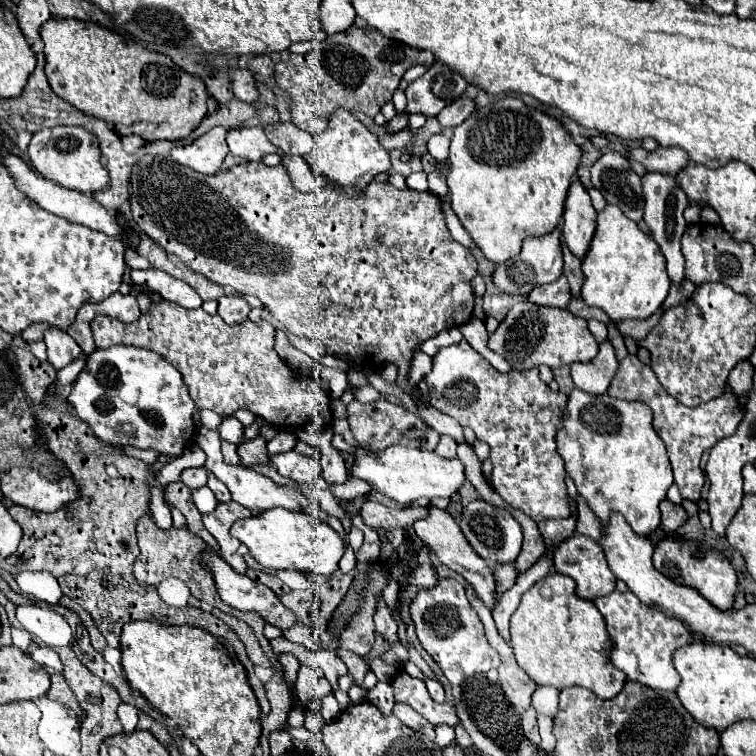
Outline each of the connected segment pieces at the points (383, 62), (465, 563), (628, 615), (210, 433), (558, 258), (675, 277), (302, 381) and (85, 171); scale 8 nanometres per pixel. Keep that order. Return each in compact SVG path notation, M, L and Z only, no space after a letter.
M351 26L327 36L319 48L305 56L291 54L287 62L279 62L275 66L275 82L291 96L291 122L315 136L327 124L327 116L335 108L375 116L381 106L391 100L403 74L413 64L433 64L433 60L435 56L431 52L419 52L403 42L389 40L375 28L361 30Z
M431 506L431 508L429 508L429 516L427 516L425 520L417 520L417 522L413 524L413 528L415 528L415 534L423 540L423 544L429 546L429 548L437 554L437 558L439 558L447 568L451 568L451 570L455 570L457 574L461 574L461 576L473 586L475 594L483 600L483 604L485 604L489 610L493 610L493 606L497 604L497 594L495 594L497 584L495 584L493 570L491 570L491 566L489 566L487 562L483 562L483 558L469 546L469 542L465 540L465 536L463 536L463 532L461 532L459 524L451 518L451 514L447 514L445 510L439 510L439 508L433 508L433 506Z
M629 590L627 592L611 592L607 596L593 600L597 610L603 614L607 622L609 636L615 642L611 660L615 666L619 666L629 680L637 680L653 690L669 690L675 692L681 684L681 676L677 674L673 666L673 652L685 644L703 642L705 638L697 632L691 632L685 628L685 624L677 618L669 618L663 612L659 612L653 606L647 606L639 602Z
M201 426L201 428L199 428L197 442L199 442L199 446L203 448L203 452L207 454L205 468L207 468L209 472L213 472L213 474L229 488L231 498L233 498L235 502L239 502L241 506L253 510L253 514L261 514L261 512L265 512L265 510L269 510L269 508L285 508L285 510L289 510L289 512L301 512L301 510L307 510L309 504L311 504L311 512L321 510L319 502L309 500L307 496L303 496L299 490L295 490L295 488L291 488L291 486L279 486L279 484L275 484L273 480L269 480L267 476L263 476L263 474L259 474L259 472L253 472L253 470L249 470L249 468L245 468L245 466L241 466L241 464L237 464L237 466L225 464L225 462L223 462L223 456L221 456L221 448L219 448L219 446L221 446L221 438L219 438L219 432L217 432L217 430L209 430L209 428Z
M557 226L553 232L543 234L543 236L531 236L523 240L521 252L513 258L507 260L505 264L499 264L493 274L493 282L497 288L509 294L529 294L531 288L539 284L549 284L557 280L563 274L563 254L561 254L561 228Z
M647 172L643 178L643 194L645 194L645 214L643 220L647 222L651 236L655 238L655 242L659 242L665 258L667 258L667 272L669 278L675 284L681 284L683 276L683 254L681 254L681 236L687 228L687 222L683 218L683 210L687 208L689 200L687 194L683 192L683 188L679 188L677 178L673 174L661 174L661 172Z
M161 300L157 304L151 304L151 310L147 314L141 314L139 320L125 324L121 320L109 318L109 316L95 316L91 322L91 332L97 348L109 348L115 344L135 344L143 348L151 348L163 358L167 358L169 364L173 364L187 384L189 396L197 404L197 408L209 408L221 416L231 416L239 408L251 410L255 416L263 418L267 424L275 428L295 428L310 422L316 426L326 426L332 420L331 408L329 408L329 396L321 388L319 378L311 374L299 374L293 372L275 352L275 328L267 320L251 322L245 320L243 324L229 326L223 322L219 314L207 314L203 308L187 310L175 302Z
M59 126L59 138L55 138L53 130L49 128L33 134L31 144L29 144L29 158L43 178L63 188L77 190L83 194L91 194L91 192L99 192L107 188L109 174L101 164L99 140L91 132L79 126Z

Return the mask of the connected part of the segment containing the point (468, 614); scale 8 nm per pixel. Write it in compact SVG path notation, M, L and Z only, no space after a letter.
M439 580L433 590L419 590L419 596L411 602L409 610L421 646L439 664L451 686L499 666L499 654L489 646L483 624L457 580Z

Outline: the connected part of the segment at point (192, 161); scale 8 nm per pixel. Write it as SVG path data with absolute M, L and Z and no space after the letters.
M219 126L211 128L207 134L199 136L193 144L173 148L171 158L201 174L215 174L219 172L223 158L229 154L225 136L227 136L225 128Z

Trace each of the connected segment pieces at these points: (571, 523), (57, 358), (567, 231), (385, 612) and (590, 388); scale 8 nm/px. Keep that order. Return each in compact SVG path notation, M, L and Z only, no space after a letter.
M569 518L569 520L543 520L539 522L539 532L543 534L545 542L559 542L559 540L565 540L569 538L573 532L575 532L575 524L577 520L575 518Z
M49 328L43 336L43 342L47 346L47 360L55 370L65 368L81 354L81 348L75 344L75 340L71 340L71 336L59 328Z
M575 180L569 188L569 196L565 202L563 240L577 258L585 258L595 228L597 228L597 212L589 200L587 188L579 180Z
M381 600L377 604L377 614L375 614L375 626L377 626L377 634L383 636L385 642L389 644L395 644L399 642L399 636L397 636L397 622L393 620L387 604Z
M603 342L599 346L599 354L591 362L579 362L571 366L571 378L573 384L585 392L591 394L605 394L611 382L611 376L615 374L617 358L611 342Z

